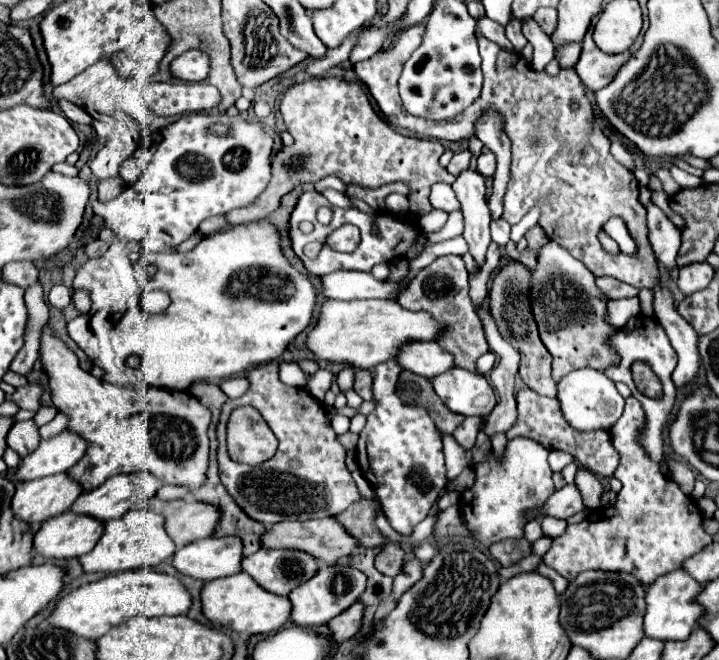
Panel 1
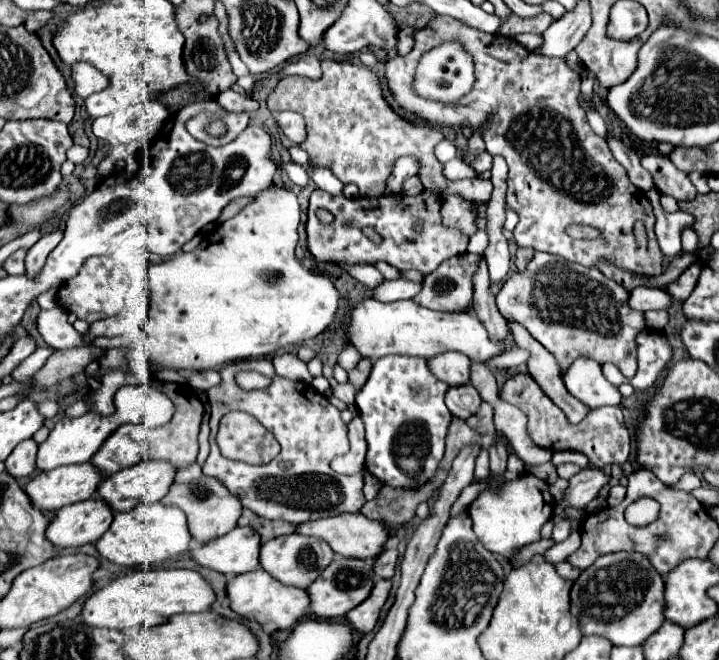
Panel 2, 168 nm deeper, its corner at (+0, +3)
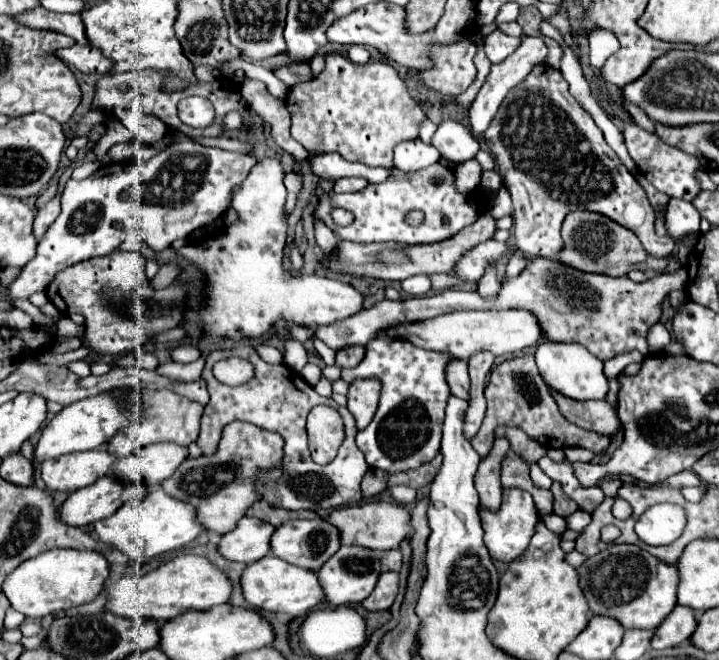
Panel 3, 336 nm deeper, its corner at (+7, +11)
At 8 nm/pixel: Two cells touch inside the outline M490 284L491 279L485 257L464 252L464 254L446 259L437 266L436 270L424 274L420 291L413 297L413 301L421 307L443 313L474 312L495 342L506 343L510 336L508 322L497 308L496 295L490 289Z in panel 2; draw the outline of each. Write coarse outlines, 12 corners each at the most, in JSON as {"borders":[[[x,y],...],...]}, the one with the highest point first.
{"borders":[[[464,252],[424,274],[413,301],[466,313],[481,255]],[[483,255],[471,279],[474,312],[495,342],[506,343],[508,322]]]}

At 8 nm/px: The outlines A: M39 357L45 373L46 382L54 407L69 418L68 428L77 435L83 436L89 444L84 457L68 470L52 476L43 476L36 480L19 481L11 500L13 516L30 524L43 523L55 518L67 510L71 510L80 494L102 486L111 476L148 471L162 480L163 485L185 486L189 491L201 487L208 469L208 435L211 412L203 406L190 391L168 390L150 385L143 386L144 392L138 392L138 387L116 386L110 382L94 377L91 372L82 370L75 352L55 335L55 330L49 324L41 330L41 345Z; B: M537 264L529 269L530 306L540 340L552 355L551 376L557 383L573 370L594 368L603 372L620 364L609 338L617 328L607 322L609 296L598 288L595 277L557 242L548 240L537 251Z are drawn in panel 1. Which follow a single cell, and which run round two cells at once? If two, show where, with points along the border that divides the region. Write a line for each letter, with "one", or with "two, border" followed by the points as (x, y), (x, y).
A: two, border (68, 472), (79, 483), (83, 491)
B: one

